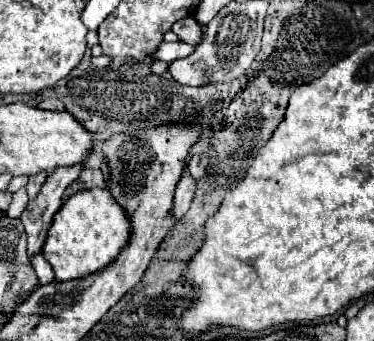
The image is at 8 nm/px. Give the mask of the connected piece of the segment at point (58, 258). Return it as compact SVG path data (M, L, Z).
M92 188L78 192L62 204L48 230L42 256L52 264L56 280L66 282L112 264L120 254L120 248L128 244L128 236L132 236L132 222L128 220L128 214L124 214L124 208L120 208L108 188Z

